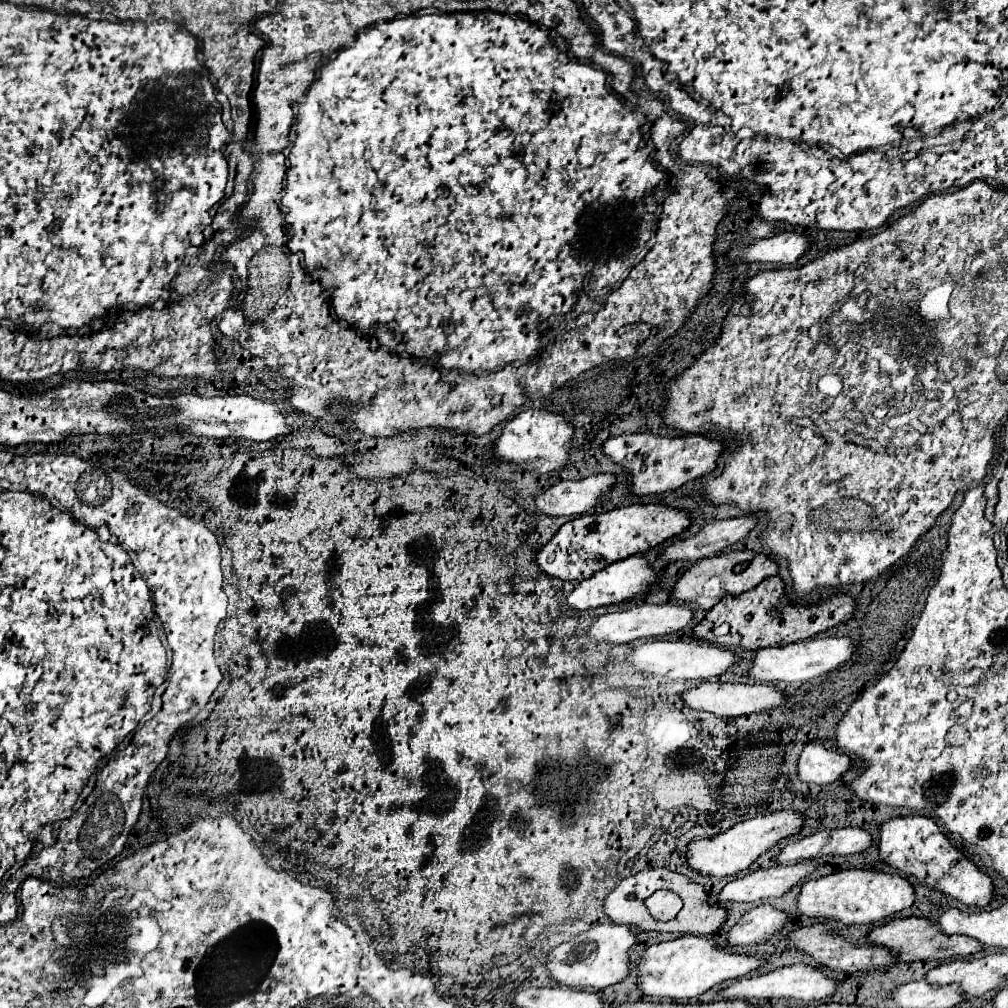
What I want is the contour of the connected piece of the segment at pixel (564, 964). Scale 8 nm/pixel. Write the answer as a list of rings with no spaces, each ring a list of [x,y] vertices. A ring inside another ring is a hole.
[[[604,923],[604,925],[594,925],[592,929],[574,935],[570,941],[554,947],[548,957],[548,971],[550,977],[564,987],[576,987],[576,989],[604,989],[608,985],[614,985],[622,981],[628,975],[628,949],[636,943],[636,933],[626,927],[626,925],[614,925],[614,923]]]

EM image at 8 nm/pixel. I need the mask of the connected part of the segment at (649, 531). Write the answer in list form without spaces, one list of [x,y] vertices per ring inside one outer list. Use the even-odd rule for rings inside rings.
[[[630,505],[630,507],[618,507],[606,513],[594,513],[594,515],[582,515],[576,517],[568,523],[564,523],[556,535],[534,553],[534,563],[548,575],[558,577],[558,579],[568,579],[568,581],[580,581],[586,579],[588,575],[592,575],[594,571],[600,569],[600,563],[612,563],[618,559],[626,559],[634,553],[642,553],[648,551],[656,545],[660,545],[662,541],[682,533],[686,527],[690,525],[690,517],[688,513],[680,511],[680,509],[672,509],[666,505]]]

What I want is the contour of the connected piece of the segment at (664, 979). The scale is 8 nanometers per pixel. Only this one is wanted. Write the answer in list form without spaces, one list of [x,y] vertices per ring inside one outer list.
[[[686,935],[674,941],[656,943],[644,949],[644,953],[638,959],[638,989],[644,997],[654,997],[656,1001],[662,1001],[668,997],[672,1001],[686,1001],[686,999],[702,995],[704,991],[712,989],[714,985],[722,981],[744,977],[750,971],[756,971],[758,967],[762,967],[762,963],[764,961],[756,957],[726,953],[724,949],[718,949],[712,939]]]

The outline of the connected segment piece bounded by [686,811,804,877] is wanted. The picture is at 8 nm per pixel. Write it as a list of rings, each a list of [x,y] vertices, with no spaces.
[[[776,811],[770,815],[758,815],[748,821],[736,823],[728,831],[714,835],[714,837],[696,837],[686,847],[686,863],[700,875],[712,875],[712,877],[728,877],[736,875],[750,867],[752,861],[756,861],[766,849],[776,845],[780,839],[790,837],[800,831],[804,819],[794,811]]]

